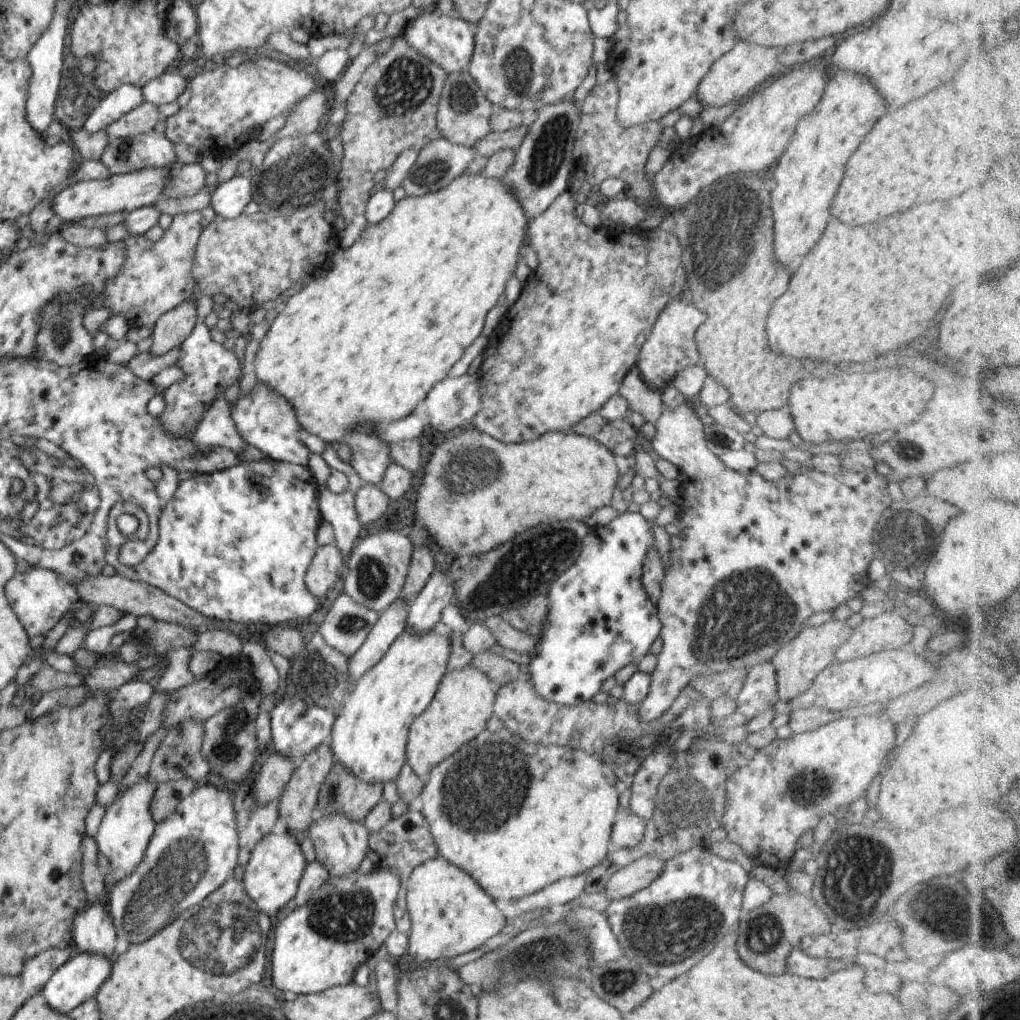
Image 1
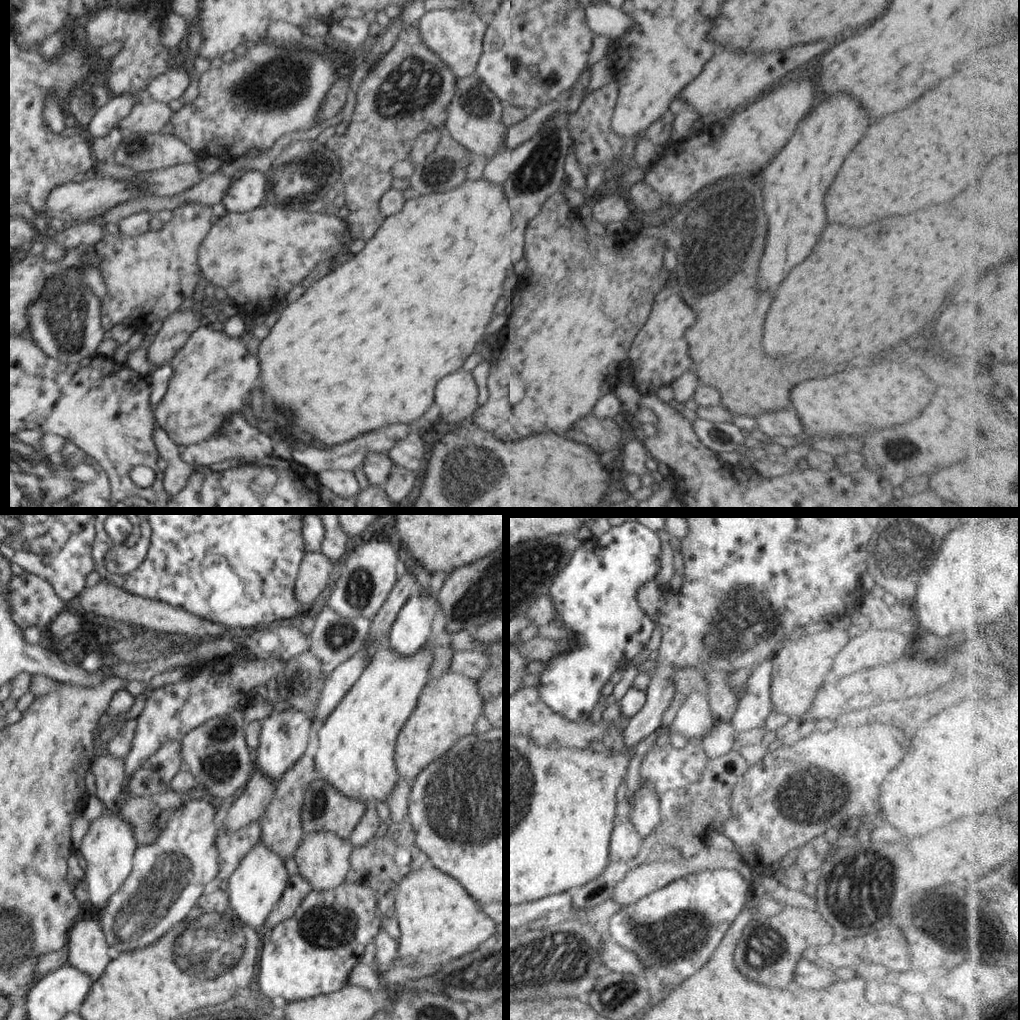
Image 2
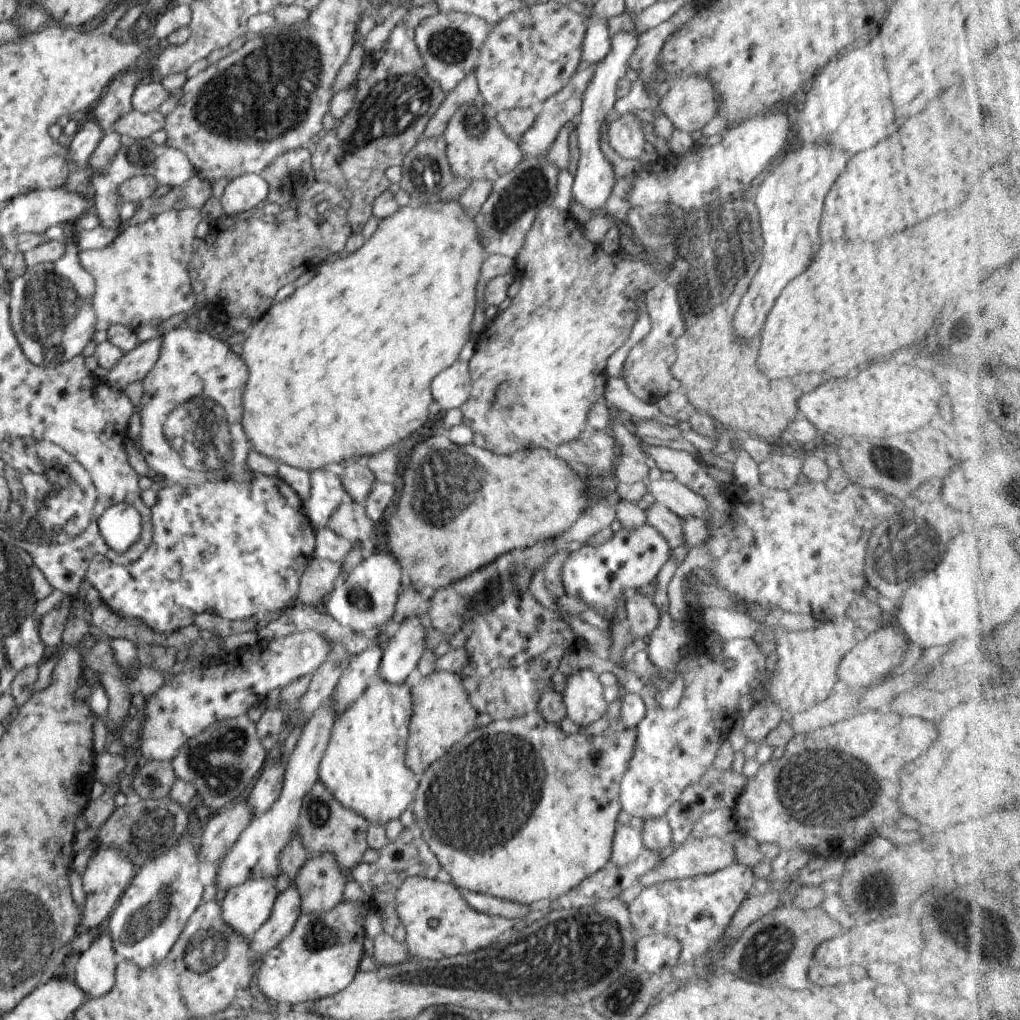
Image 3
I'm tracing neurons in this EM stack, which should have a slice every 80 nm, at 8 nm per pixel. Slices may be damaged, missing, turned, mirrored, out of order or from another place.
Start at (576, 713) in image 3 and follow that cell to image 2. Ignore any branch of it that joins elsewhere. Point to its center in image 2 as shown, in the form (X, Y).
(596, 595)

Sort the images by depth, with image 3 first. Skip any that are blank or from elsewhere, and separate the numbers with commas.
3, 2, 1

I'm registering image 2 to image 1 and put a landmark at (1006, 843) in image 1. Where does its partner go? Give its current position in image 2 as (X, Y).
(1003, 851)

